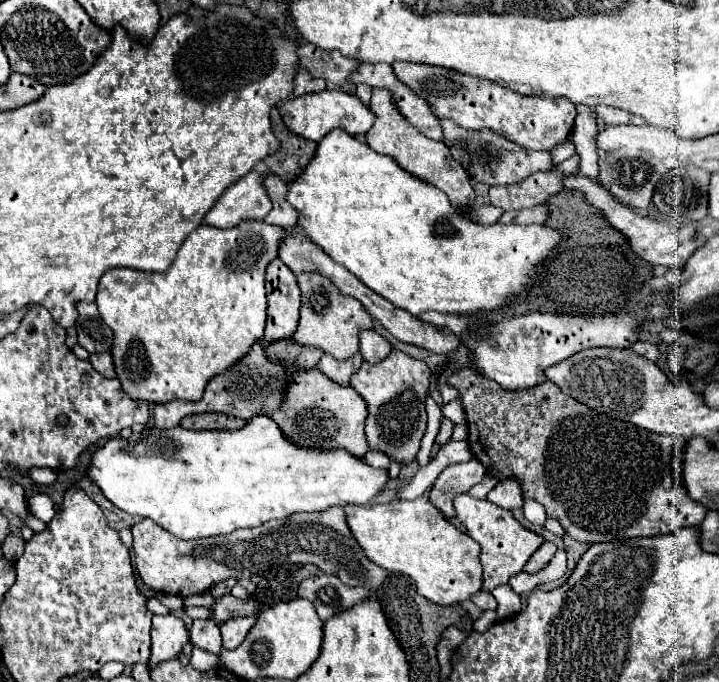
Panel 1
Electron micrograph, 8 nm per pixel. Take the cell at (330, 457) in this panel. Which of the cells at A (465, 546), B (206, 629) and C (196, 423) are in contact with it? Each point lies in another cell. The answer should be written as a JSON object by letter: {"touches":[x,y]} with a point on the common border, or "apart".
{"A":{"touches":[356,504]},"B":"apart","C":{"touches":[211,429]}}

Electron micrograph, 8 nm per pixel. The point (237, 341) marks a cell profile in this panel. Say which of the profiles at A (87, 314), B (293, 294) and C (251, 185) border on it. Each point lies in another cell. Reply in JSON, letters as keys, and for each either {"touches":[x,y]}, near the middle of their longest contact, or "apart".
{"A":{"touches":[105,324]},"B":{"touches":[266,297]},"C":{"touches":[231,227]}}

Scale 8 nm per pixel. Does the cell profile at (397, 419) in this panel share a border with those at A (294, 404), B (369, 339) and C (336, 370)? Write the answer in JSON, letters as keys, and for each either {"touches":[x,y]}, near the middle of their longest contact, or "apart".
{"A":{"touches":[365,417]},"B":{"touches":[379,361]},"C":{"touches":[355,372]}}

